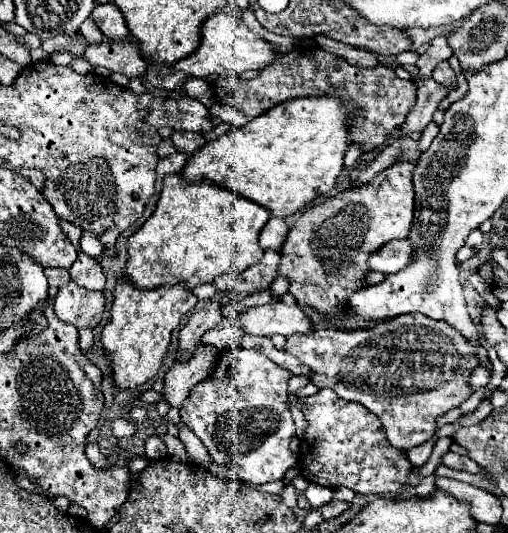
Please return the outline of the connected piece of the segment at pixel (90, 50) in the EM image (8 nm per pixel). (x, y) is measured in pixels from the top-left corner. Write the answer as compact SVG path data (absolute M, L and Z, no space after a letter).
M102 41L88 45L84 57L93 67L100 65L126 77L140 77L146 73L146 61L136 43L132 45L130 41Z

